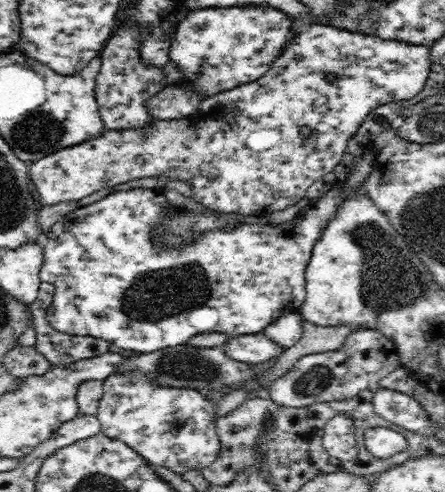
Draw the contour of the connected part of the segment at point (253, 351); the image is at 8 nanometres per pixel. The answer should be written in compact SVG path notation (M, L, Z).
M263 332L230 337L226 345L226 353L230 358L259 367L284 351Z

